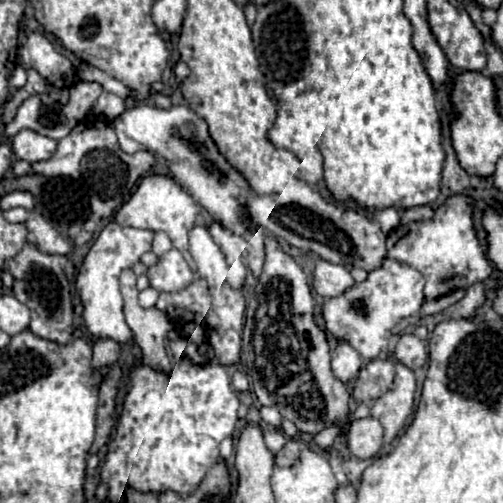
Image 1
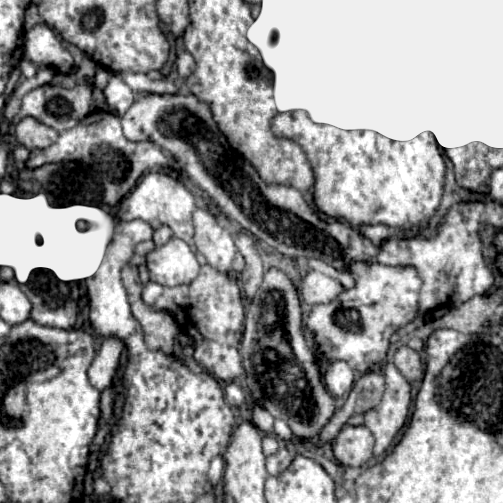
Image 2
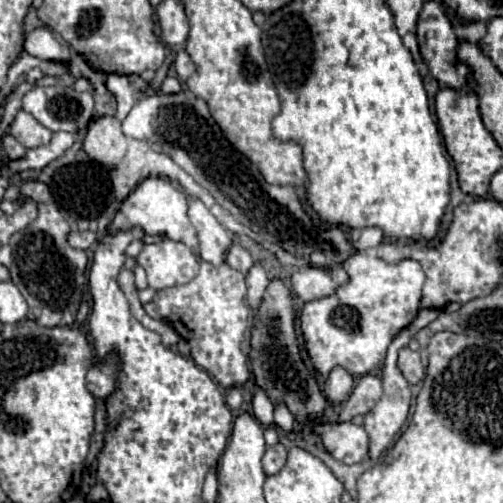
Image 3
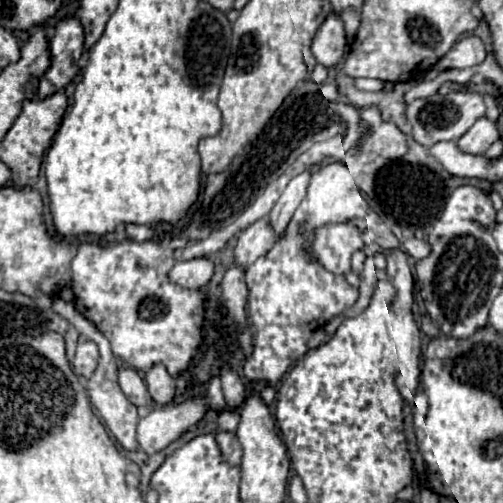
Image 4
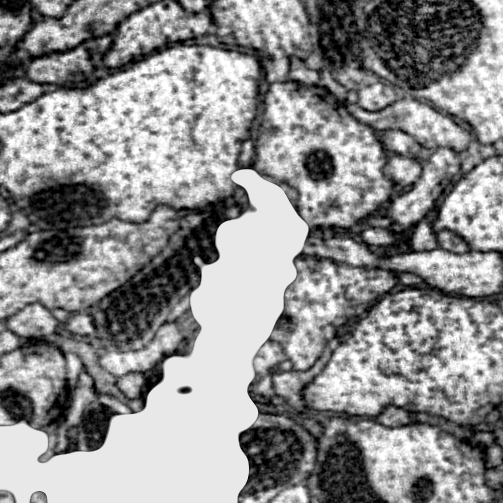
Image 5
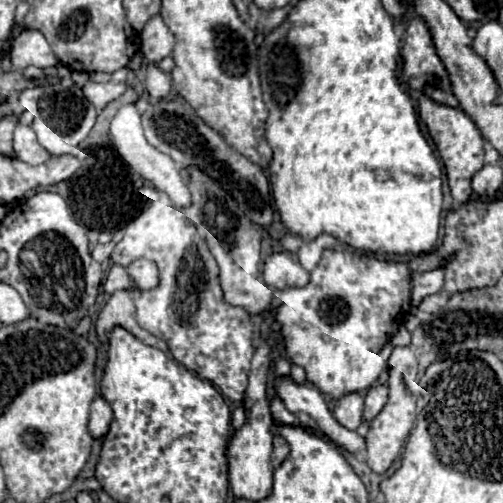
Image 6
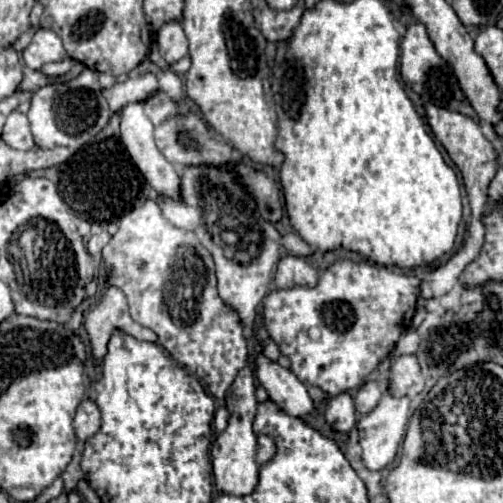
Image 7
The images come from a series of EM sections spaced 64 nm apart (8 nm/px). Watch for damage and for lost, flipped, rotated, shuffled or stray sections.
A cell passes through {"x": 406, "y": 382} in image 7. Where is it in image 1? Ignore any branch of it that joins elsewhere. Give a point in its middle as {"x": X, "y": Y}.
{"x": 410, "y": 352}

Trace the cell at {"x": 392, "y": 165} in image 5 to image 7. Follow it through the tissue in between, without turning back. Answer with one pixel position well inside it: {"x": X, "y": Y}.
{"x": 340, "y": 415}

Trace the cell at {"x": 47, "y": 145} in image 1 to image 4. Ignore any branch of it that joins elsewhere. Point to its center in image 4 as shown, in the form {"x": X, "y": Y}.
{"x": 481, "y": 136}

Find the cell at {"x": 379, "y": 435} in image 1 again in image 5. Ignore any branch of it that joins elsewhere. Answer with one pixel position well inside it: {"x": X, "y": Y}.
{"x": 437, "y": 171}

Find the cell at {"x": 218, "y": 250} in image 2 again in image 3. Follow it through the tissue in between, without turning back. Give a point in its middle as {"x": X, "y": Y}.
{"x": 214, "y": 240}

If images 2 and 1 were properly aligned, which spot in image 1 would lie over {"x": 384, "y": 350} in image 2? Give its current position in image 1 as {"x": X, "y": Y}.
{"x": 389, "y": 340}

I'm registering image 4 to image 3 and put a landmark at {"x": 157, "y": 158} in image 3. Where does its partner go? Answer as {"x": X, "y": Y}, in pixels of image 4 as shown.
{"x": 332, "y": 140}

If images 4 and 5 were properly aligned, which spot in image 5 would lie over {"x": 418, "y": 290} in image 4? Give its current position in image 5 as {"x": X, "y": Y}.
{"x": 276, "y": 414}

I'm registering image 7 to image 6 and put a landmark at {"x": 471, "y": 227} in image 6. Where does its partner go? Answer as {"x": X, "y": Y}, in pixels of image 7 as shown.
{"x": 486, "y": 232}

